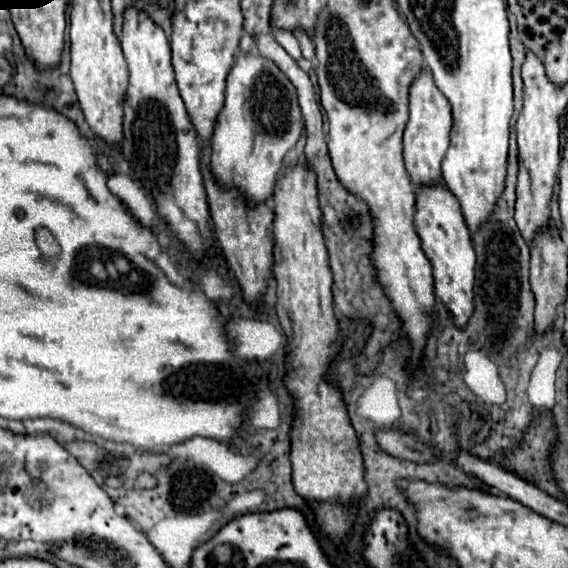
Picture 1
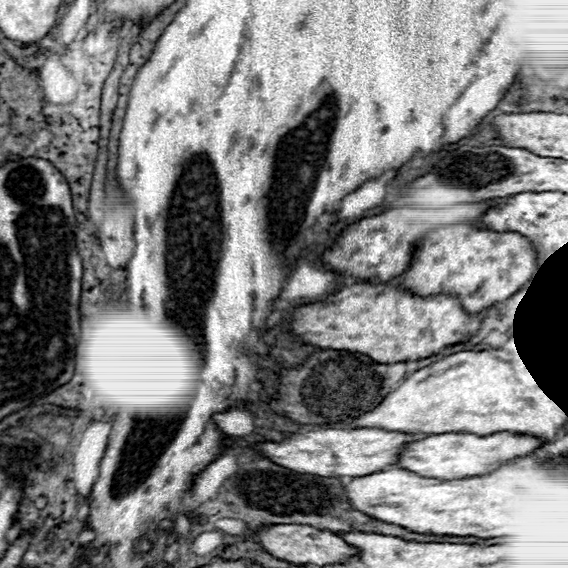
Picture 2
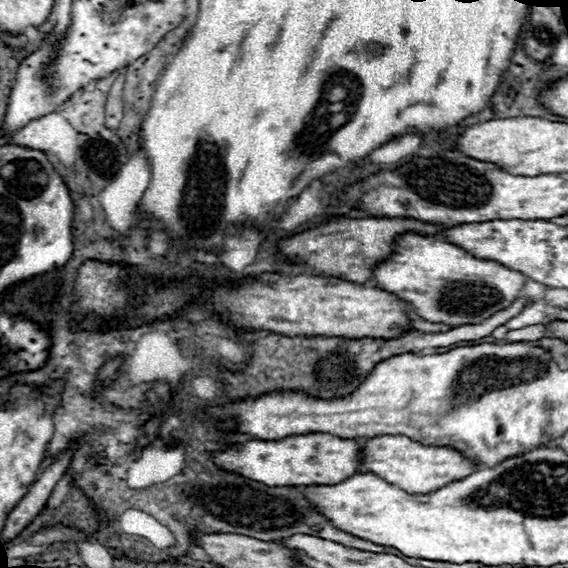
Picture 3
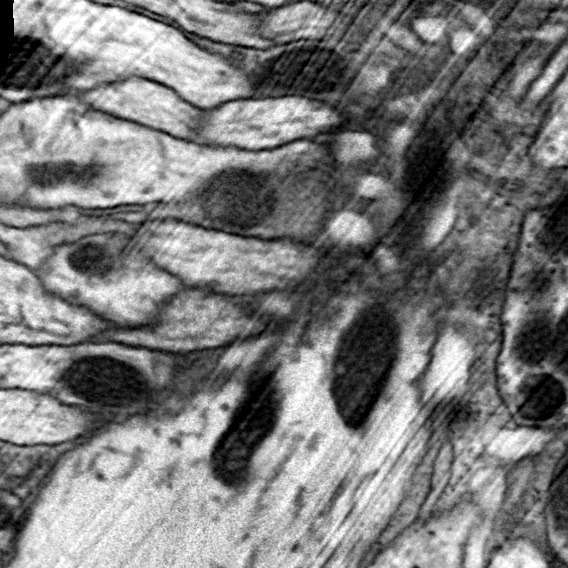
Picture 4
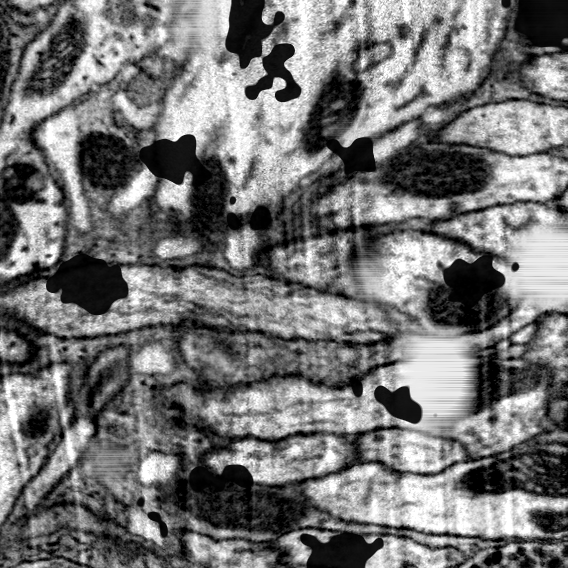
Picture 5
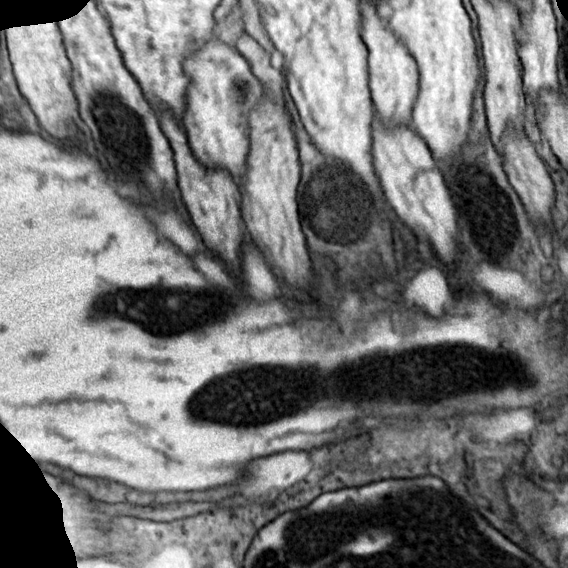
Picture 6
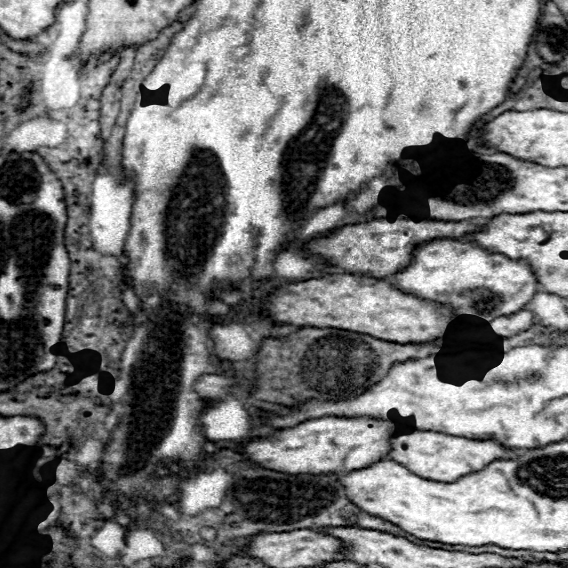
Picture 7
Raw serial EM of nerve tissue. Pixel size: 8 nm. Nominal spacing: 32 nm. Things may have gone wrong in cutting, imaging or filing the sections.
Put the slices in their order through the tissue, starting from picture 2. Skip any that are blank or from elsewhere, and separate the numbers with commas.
2, 6, 7, 4, 3, 1, 5

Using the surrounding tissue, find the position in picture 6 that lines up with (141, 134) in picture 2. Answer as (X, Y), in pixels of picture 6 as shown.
(193, 471)

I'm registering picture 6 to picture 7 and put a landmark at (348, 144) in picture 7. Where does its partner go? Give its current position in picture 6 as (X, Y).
(135, 275)

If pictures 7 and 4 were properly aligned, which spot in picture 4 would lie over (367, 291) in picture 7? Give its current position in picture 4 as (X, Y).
(200, 275)

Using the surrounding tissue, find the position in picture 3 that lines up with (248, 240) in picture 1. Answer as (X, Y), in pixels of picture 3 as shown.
(332, 253)

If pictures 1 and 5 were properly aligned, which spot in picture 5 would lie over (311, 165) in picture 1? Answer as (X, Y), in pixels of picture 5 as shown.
(401, 342)

